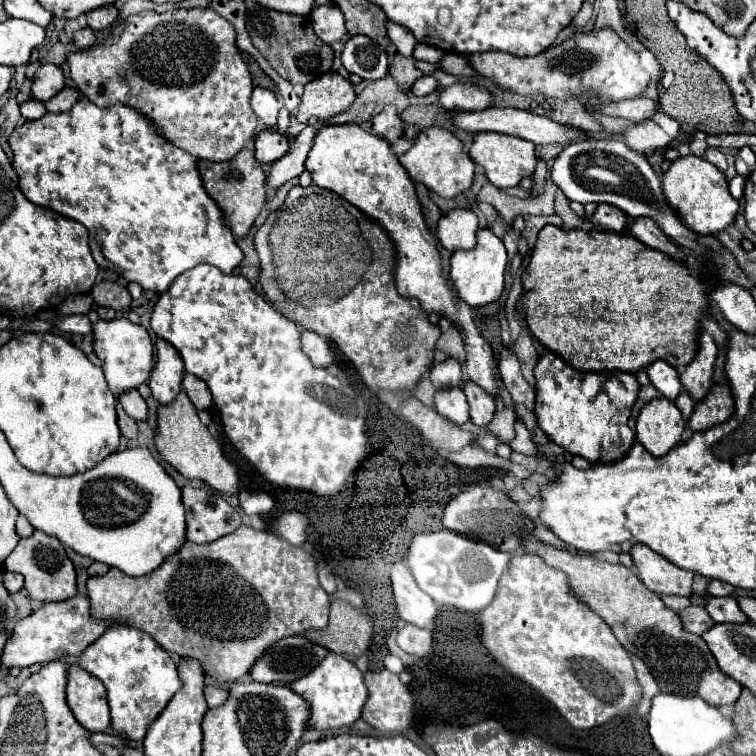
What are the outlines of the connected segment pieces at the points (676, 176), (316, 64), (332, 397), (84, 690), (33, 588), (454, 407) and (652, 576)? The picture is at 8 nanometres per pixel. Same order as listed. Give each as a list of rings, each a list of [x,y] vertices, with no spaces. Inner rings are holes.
[[[695,155],[679,157],[677,161],[671,163],[661,185],[663,191],[667,193],[667,201],[671,203],[671,207],[675,207],[683,223],[695,233],[715,235],[735,223],[739,203],[731,197],[725,175],[703,157],[695,157]]]
[[[247,1],[247,31],[253,41],[253,45],[259,49],[259,53],[269,61],[269,65],[289,83],[293,85],[305,85],[311,79],[317,79],[319,75],[327,73],[333,63],[333,49],[317,39],[311,19],[301,15],[287,15],[279,11],[265,9],[261,5],[255,5]]]
[[[199,265],[193,267],[191,271],[185,271],[183,275],[179,275],[179,279],[175,279],[175,285],[169,287],[165,293],[159,295],[153,315],[151,315],[151,329],[157,337],[165,339],[167,343],[171,343],[179,355],[185,361],[185,371],[191,375],[197,375],[199,379],[203,379],[211,393],[213,393],[213,403],[217,405],[219,413],[221,413],[221,421],[223,421],[223,429],[225,435],[229,437],[229,441],[235,445],[235,449],[249,459],[255,469],[273,485],[281,485],[281,487],[293,487],[293,489],[303,489],[303,491],[311,491],[315,495],[335,495],[343,489],[345,481],[349,475],[353,475],[359,467],[359,463],[365,459],[367,455],[367,435],[365,435],[365,403],[363,399],[345,383],[341,383],[337,377],[329,375],[325,369],[315,367],[307,355],[303,355],[301,347],[299,347],[299,329],[293,321],[289,321],[285,315],[281,315],[279,311],[275,311],[271,307],[271,303],[253,291],[251,283],[243,277],[243,275],[223,275],[219,269],[211,267],[211,265]]]
[[[77,663],[67,669],[67,703],[75,719],[91,733],[103,733],[109,723],[109,707],[103,683]]]
[[[35,531],[31,537],[21,539],[15,551],[5,559],[5,569],[17,571],[25,577],[25,589],[35,601],[65,601],[77,595],[75,567],[67,557],[65,547],[59,543],[59,539],[43,535],[43,531]]]
[[[447,389],[435,393],[435,411],[453,423],[467,423],[469,421],[469,405],[465,399],[463,389]]]
[[[633,545],[629,555],[633,557],[633,563],[639,571],[639,579],[653,593],[687,595],[687,597],[691,595],[691,583],[693,583],[691,571],[673,565],[647,545]]]

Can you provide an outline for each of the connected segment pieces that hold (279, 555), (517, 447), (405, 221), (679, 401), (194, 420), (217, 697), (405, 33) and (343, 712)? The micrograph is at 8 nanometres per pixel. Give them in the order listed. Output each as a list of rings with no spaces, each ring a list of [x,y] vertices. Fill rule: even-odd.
[[[241,525],[227,537],[207,545],[185,541],[185,545],[175,555],[167,557],[163,567],[157,567],[151,575],[131,577],[119,569],[111,569],[107,575],[89,577],[87,591],[93,603],[93,619],[145,631],[165,651],[175,653],[181,659],[199,661],[205,675],[217,685],[249,681],[251,667],[275,641],[301,635],[309,629],[327,627],[331,605],[331,597],[319,585],[315,559],[303,547],[295,547],[273,533],[255,531],[247,525]]]
[[[515,423],[515,431],[517,431],[517,437],[511,441],[511,449],[513,449],[513,451],[519,451],[519,453],[523,453],[523,455],[541,457],[539,447],[533,443],[527,427],[525,427],[523,423]]]
[[[343,123],[343,125],[323,125],[317,129],[313,147],[309,151],[309,157],[305,161],[305,169],[311,173],[313,183],[321,189],[329,189],[355,207],[359,207],[367,217],[381,223],[381,227],[389,233],[389,237],[395,243],[397,251],[397,269],[395,269],[395,281],[397,291],[403,293],[403,297],[417,297],[421,301],[421,307],[431,313],[439,311],[441,315],[449,317],[453,323],[461,325],[465,329],[465,351],[467,351],[467,373],[473,383],[483,387],[489,395],[499,397],[499,369],[497,359],[491,349],[491,345],[479,335],[471,307],[463,301],[453,301],[453,291],[447,287],[443,275],[441,275],[441,255],[435,247],[435,237],[429,233],[421,203],[415,193],[415,185],[403,165],[399,163],[397,155],[391,151],[391,145],[377,137],[375,133],[369,133],[361,129],[355,123]]]
[[[685,391],[675,399],[675,405],[681,409],[681,413],[683,413],[685,419],[689,419],[689,415],[691,415],[691,411],[693,411],[693,403],[695,403],[695,401],[693,401],[693,399],[689,397],[689,393],[685,393]]]
[[[181,391],[171,405],[159,407],[159,427],[155,435],[155,445],[159,455],[173,465],[183,477],[209,483],[211,489],[225,495],[239,495],[239,475],[235,465],[225,457],[219,441],[209,433],[209,429],[199,421],[197,409],[189,401],[187,393]]]
[[[205,685],[205,701],[209,707],[219,707],[227,699],[227,689],[215,687],[215,685]]]
[[[387,23],[387,31],[389,31],[389,39],[395,43],[397,51],[405,57],[411,57],[413,55],[413,49],[417,45],[417,39],[413,37],[413,33],[401,25],[395,25],[395,23]]]
[[[337,653],[327,655],[327,659],[319,667],[315,667],[315,671],[311,671],[311,675],[297,679],[289,687],[295,689],[295,693],[299,693],[303,699],[311,703],[309,727],[315,727],[315,729],[335,731],[335,729],[351,725],[353,721],[359,719],[361,709],[367,699],[367,687],[363,681],[363,673],[357,669],[353,661]]]

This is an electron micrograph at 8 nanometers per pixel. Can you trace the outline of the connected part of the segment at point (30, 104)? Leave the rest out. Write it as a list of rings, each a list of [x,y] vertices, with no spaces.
[[[27,99],[25,103],[21,103],[21,115],[25,119],[29,119],[29,121],[41,119],[45,113],[47,113],[45,105],[41,101],[37,101],[37,99]]]

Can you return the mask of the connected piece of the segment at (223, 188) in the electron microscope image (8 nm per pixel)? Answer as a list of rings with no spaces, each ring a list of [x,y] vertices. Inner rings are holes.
[[[245,147],[231,161],[223,163],[197,161],[197,169],[209,197],[215,199],[215,203],[223,211],[223,221],[227,223],[227,227],[235,237],[243,239],[265,205],[265,173],[255,159],[255,151]]]

